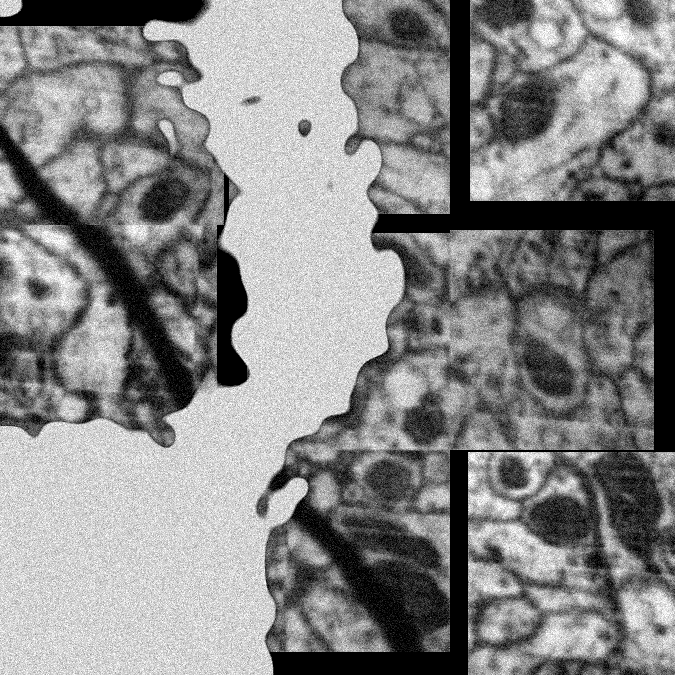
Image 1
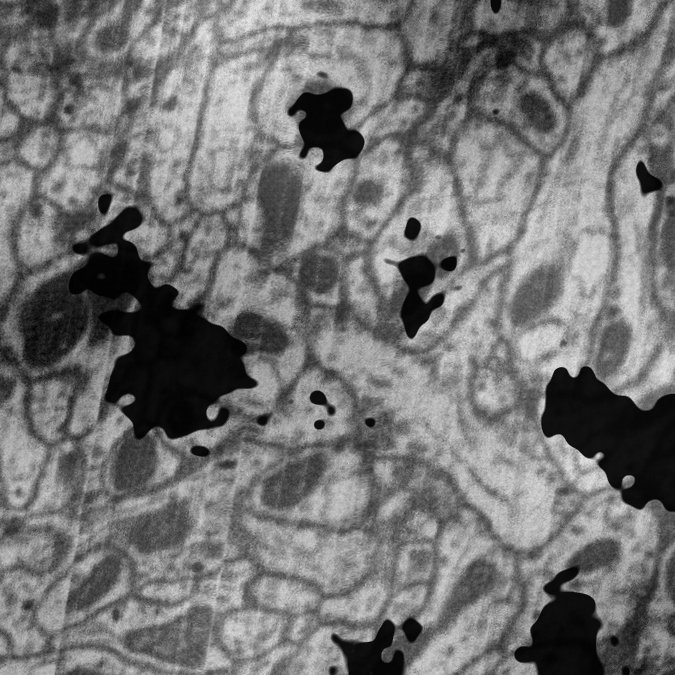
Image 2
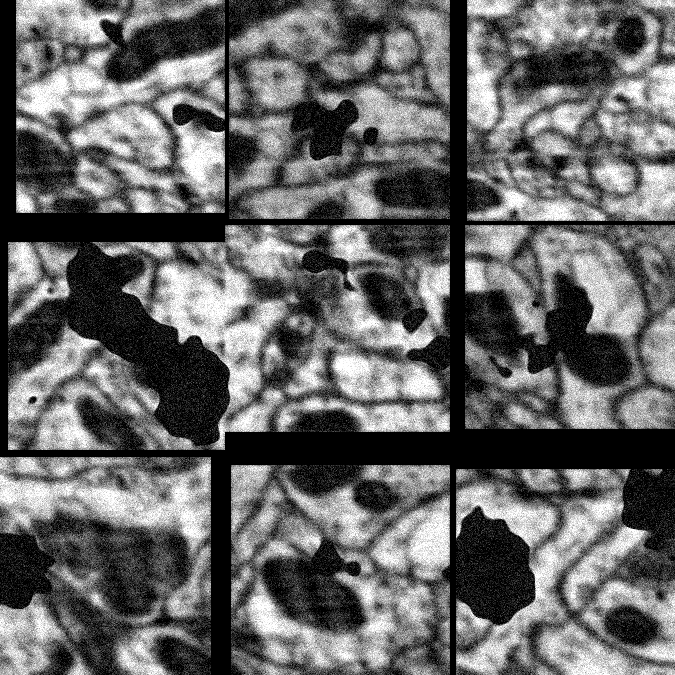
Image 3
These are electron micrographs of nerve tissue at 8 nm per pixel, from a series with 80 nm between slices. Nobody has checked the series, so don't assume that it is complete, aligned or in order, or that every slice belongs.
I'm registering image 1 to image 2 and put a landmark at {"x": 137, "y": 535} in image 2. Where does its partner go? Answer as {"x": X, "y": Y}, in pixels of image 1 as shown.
{"x": 636, "y": 511}

